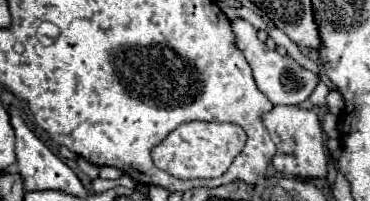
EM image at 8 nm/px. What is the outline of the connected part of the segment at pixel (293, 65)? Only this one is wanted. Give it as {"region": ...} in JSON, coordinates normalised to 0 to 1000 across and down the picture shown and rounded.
{"region":[[[630,100],[630,169],[635,169],[635,219],[641,249],[657,259],[662,299],[673,308],[678,348],[684,348],[684,388],[695,438],[738,507],[738,517],[814,517],[819,498],[835,488],[835,468],[851,448],[851,428],[862,418],[862,378],[814,338],[786,279],[754,279],[743,249],[727,249],[716,229],[716,209],[705,209],[695,189],[695,149],[662,109],[662,100]]]}

